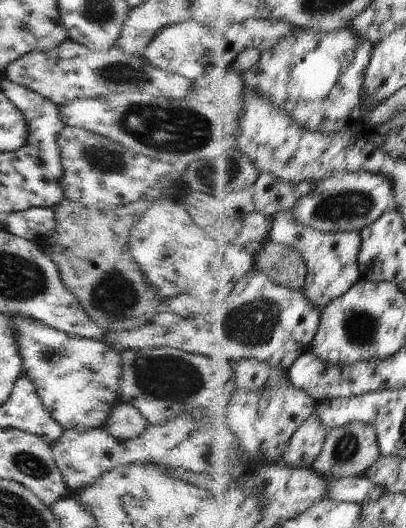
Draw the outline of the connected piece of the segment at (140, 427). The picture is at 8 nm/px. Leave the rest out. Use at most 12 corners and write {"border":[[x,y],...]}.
{"border":[[127,403],[111,410],[104,431],[117,440],[139,438],[146,418]]}

